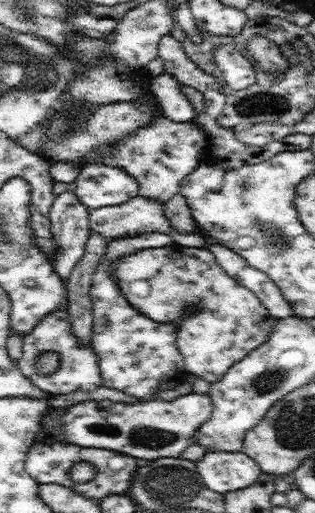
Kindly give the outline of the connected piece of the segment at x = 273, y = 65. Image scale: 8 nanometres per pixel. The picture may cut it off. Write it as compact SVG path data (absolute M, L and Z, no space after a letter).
M254 35L252 39L248 39L246 49L250 56L262 66L264 72L270 72L270 74L284 74L286 68L290 66L288 57L282 53L280 47L268 39L268 37L262 35Z

